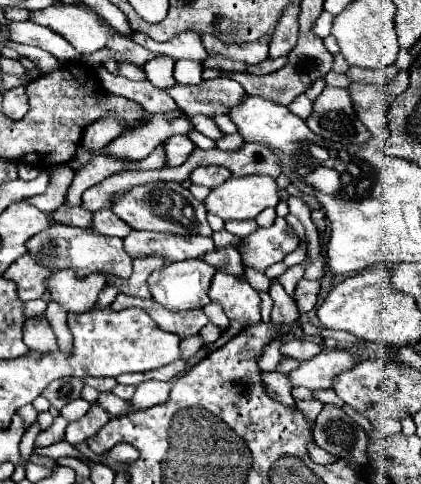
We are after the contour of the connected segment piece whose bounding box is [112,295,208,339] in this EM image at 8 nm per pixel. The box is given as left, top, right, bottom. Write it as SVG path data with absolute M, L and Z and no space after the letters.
M118 295L112 303L112 309L124 309L124 307L142 307L156 321L156 325L160 325L160 329L176 333L182 339L196 335L208 323L208 317L204 315L202 309L168 311L154 299L136 299L130 295Z

